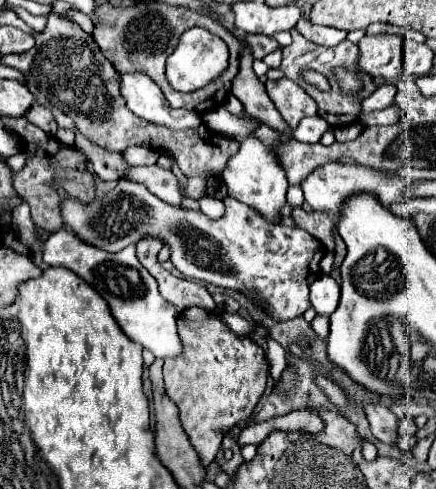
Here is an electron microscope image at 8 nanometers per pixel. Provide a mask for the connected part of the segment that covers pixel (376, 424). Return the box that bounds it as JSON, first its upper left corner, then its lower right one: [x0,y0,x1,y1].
[365,404,399,446]

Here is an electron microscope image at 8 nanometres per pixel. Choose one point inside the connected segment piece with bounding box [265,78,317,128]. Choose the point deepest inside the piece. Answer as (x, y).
(292, 101)

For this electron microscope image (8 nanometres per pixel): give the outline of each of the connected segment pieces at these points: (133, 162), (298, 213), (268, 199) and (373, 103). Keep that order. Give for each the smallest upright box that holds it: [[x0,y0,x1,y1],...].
[[121,146,159,166],[291,206,339,250],[221,138,289,222],[361,84,395,112]]

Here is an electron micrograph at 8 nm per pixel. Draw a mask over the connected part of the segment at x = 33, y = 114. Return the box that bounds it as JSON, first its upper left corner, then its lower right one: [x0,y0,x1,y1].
[25,104,57,134]

